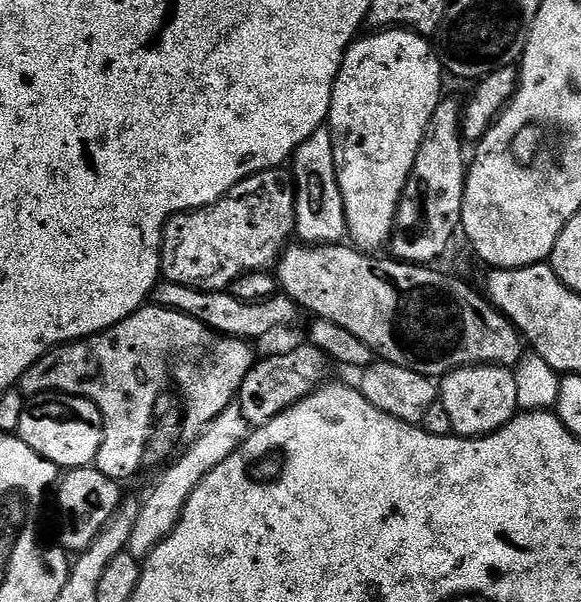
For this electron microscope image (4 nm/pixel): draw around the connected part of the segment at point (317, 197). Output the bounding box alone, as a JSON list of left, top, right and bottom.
[291,128,346,246]

